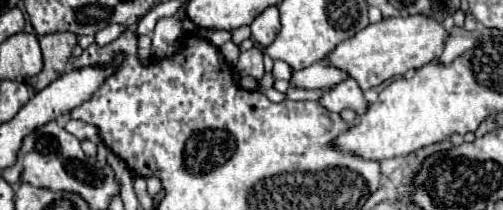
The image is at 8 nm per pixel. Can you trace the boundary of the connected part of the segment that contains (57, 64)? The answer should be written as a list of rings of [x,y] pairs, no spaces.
[[[53,32],[39,38],[41,50],[43,50],[43,70],[35,78],[31,78],[31,84],[35,92],[49,86],[53,80],[59,78],[69,66],[71,50],[77,44],[77,36],[73,32]]]

